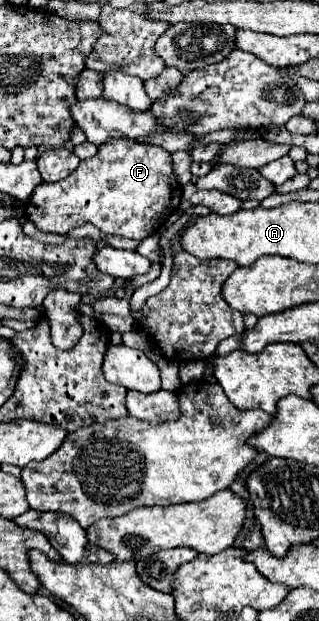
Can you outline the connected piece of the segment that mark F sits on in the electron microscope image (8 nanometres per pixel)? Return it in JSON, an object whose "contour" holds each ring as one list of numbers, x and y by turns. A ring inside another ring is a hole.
{"contour":[[110,139,108,143,100,145,98,153,90,159,84,159,74,173,68,177,54,181,54,183,40,183,32,199,26,201,24,215,30,219,40,231,44,233,68,233,84,223,92,223,100,231,108,235,120,235,134,241,142,241,144,237,156,233,158,221,162,221,166,215,178,209,182,197,180,183,176,181,176,175,172,173,172,157,162,147,156,145,144,145,134,143,132,139]]}

